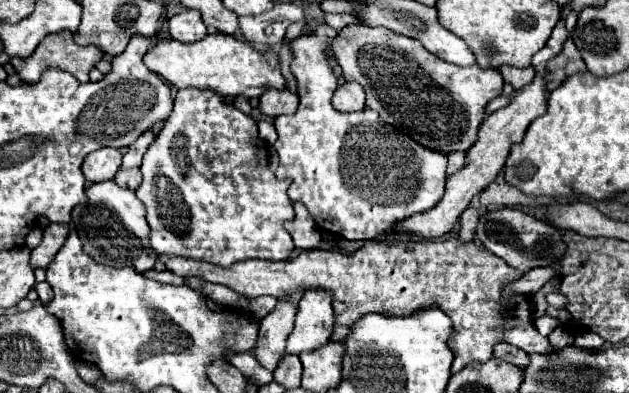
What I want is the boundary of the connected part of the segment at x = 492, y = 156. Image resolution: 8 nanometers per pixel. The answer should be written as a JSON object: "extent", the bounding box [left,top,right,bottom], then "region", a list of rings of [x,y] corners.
{"extent":[394,72,546,240],"region":[[[538,72],[534,82],[528,84],[524,90],[516,92],[516,96],[512,98],[512,102],[506,108],[496,110],[494,114],[488,114],[484,118],[484,122],[482,122],[482,126],[478,130],[476,144],[466,152],[464,168],[446,178],[446,190],[444,190],[442,198],[440,198],[440,202],[434,208],[430,208],[430,210],[426,210],[422,214],[412,214],[412,216],[396,222],[396,226],[394,226],[396,232],[418,234],[418,236],[428,240],[428,238],[442,238],[444,234],[448,234],[454,228],[460,214],[470,206],[472,198],[476,194],[480,194],[486,186],[490,186],[496,180],[496,176],[500,174],[500,170],[506,164],[506,158],[510,154],[510,146],[516,144],[516,142],[522,142],[530,122],[546,112],[544,76],[546,76],[544,72]]]}

